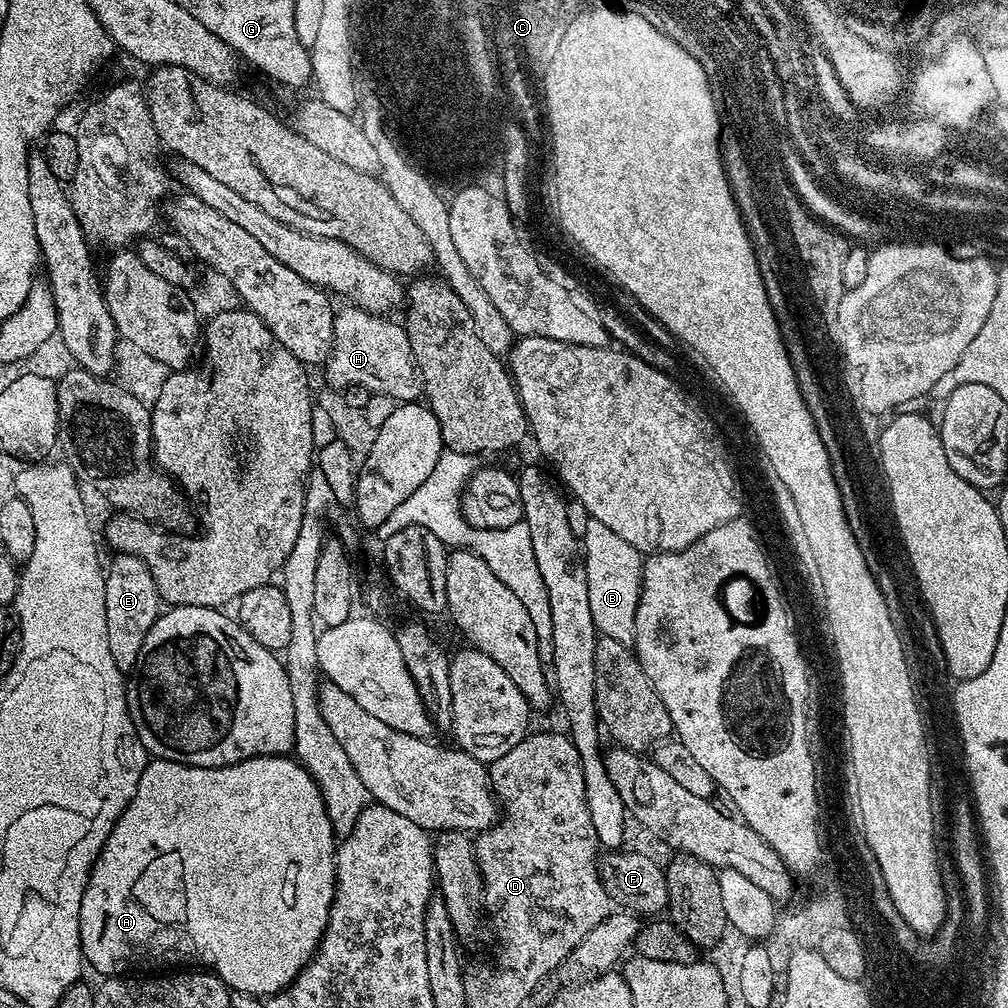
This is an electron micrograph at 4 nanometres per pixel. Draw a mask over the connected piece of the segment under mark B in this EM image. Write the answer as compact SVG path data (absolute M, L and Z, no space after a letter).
M589 518L582 538L582 561L588 578L588 599L592 620L600 636L614 638L631 647L635 643L634 618L640 601L645 557L630 542L622 542L603 522Z

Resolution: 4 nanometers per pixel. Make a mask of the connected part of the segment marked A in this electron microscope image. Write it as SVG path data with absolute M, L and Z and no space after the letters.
M291 755L283 756L251 756L248 760L243 760L237 764L230 766L222 766L221 768L190 768L186 764L179 764L173 760L149 759L148 764L142 770L142 778L138 778L138 790L134 790L134 798L130 798L130 802L126 806L126 810L118 818L118 822L110 830L110 838L106 838L106 842L102 846L102 850L98 854L98 858L94 862L94 866L88 875L86 882L86 890L82 894L82 902L80 903L80 949L84 955L87 967L93 968L96 972L101 972L101 977L122 976L132 974L135 968L144 968L147 964L176 964L179 960L184 960L188 956L188 952L193 952L198 959L201 960L203 967L208 970L214 969L218 978L222 978L222 982L228 985L232 992L245 992L257 998L267 998L273 996L275 992L281 992L287 988L292 982L293 973L288 972L292 960L300 960L301 965L311 962L312 956L316 952L320 940L324 936L324 931L328 925L330 918L330 910L332 909L332 899L336 893L336 845L338 837L336 831L332 829L332 823L328 817L328 811L324 805L324 799L320 793L320 787L313 782L312 775L304 768L299 760Z

